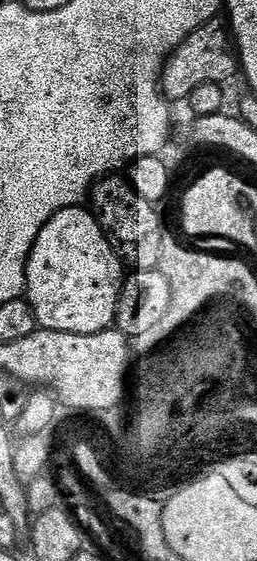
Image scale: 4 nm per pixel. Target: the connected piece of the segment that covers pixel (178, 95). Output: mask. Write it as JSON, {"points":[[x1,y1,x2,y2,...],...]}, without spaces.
{"points":[[222,17,209,20,197,32,193,32,180,44,163,64,164,98,172,103,190,99,193,88,200,84,227,84,234,74,238,75,241,63,237,53,237,47,233,41,233,35,228,23]]}

